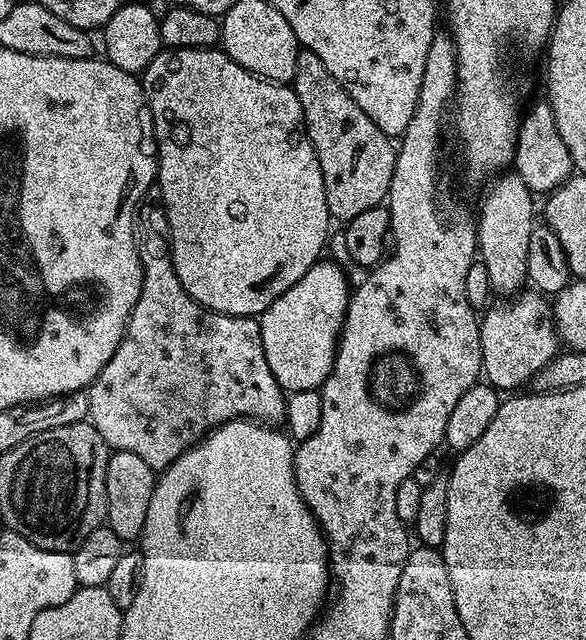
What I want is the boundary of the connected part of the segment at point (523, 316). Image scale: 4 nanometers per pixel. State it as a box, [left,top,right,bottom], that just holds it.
[480,291,559,391]

